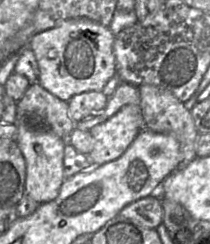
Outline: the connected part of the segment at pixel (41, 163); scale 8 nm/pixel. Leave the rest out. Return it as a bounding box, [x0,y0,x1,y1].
[17,123,68,204]

